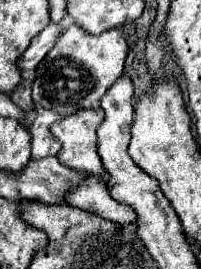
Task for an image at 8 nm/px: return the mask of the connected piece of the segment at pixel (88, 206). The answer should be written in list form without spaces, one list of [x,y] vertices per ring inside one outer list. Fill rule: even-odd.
[[[86,177],[78,187],[72,187],[66,193],[66,203],[90,211],[102,219],[108,219],[112,223],[134,223],[136,221],[136,213],[130,205],[122,205],[118,201],[114,201],[108,193],[108,187],[102,179],[98,177]]]

